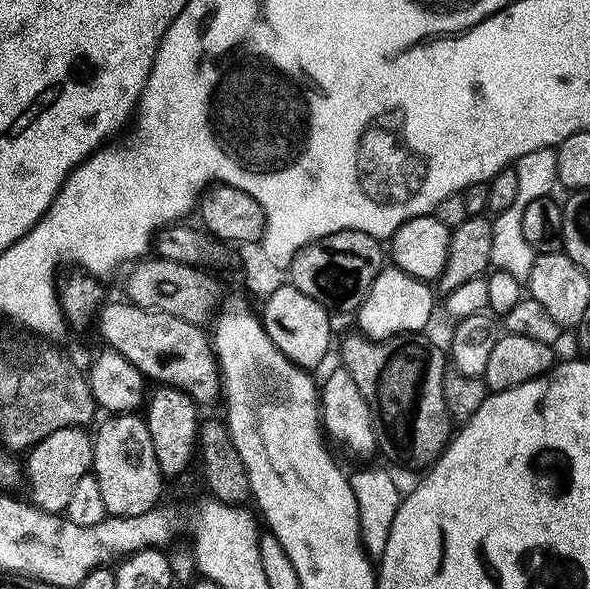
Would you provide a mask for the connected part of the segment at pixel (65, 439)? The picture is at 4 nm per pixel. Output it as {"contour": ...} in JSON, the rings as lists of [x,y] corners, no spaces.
{"contour":[[[66,426],[51,432],[35,443],[25,458],[25,482],[29,484],[28,499],[31,504],[47,513],[66,511],[70,494],[77,480],[92,471],[94,441],[84,427]]]}

